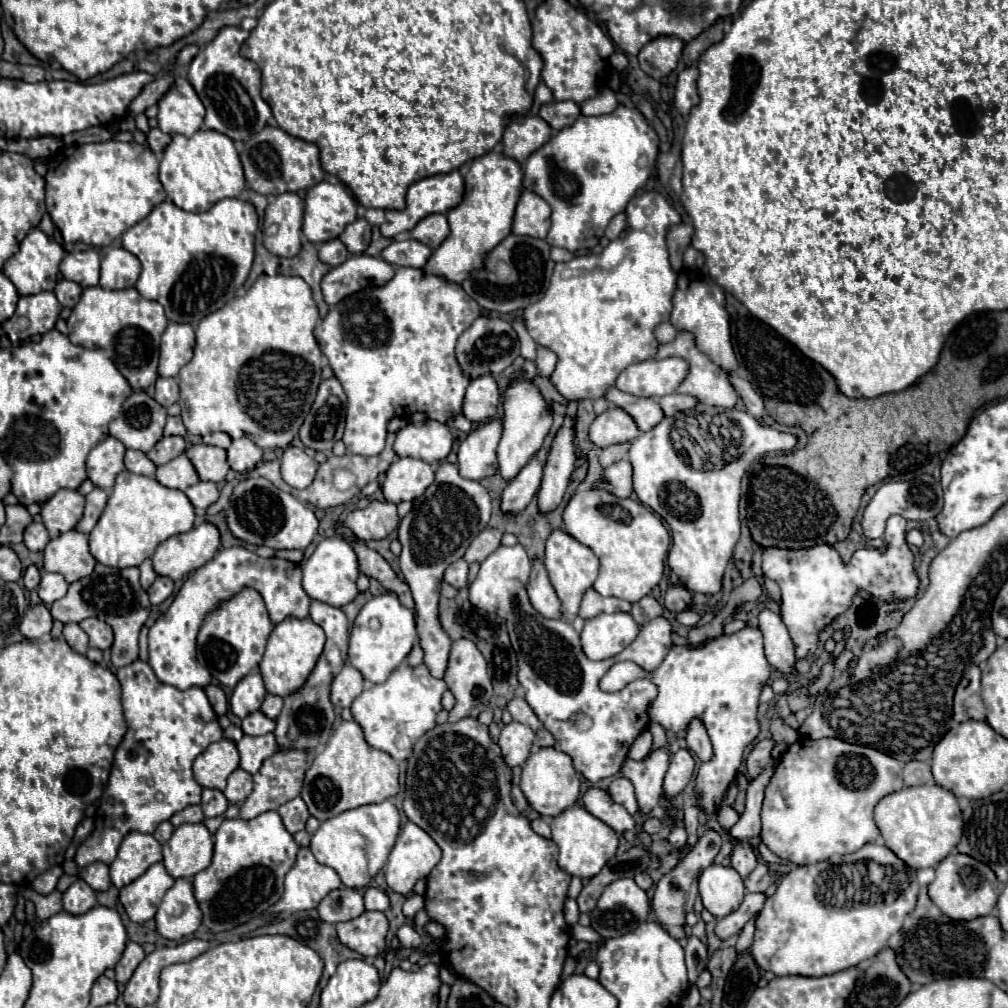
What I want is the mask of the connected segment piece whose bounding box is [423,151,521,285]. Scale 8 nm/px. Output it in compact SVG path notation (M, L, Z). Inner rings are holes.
M491 151L473 159L465 175L465 193L457 207L447 211L451 233L431 253L423 271L437 275L451 283L463 283L475 269L483 269L487 253L511 233L515 205L521 195L521 165L503 157L503 153Z

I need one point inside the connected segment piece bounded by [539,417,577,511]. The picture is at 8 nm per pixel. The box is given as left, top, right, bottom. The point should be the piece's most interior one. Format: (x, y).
(560, 463)

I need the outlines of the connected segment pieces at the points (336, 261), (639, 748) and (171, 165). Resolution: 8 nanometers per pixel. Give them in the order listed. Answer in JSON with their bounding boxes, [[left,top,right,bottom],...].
[[319,239,349,267],[629,729,651,761],[159,129,245,211]]

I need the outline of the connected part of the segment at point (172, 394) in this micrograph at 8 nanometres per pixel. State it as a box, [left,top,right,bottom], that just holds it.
[155,377,179,407]

